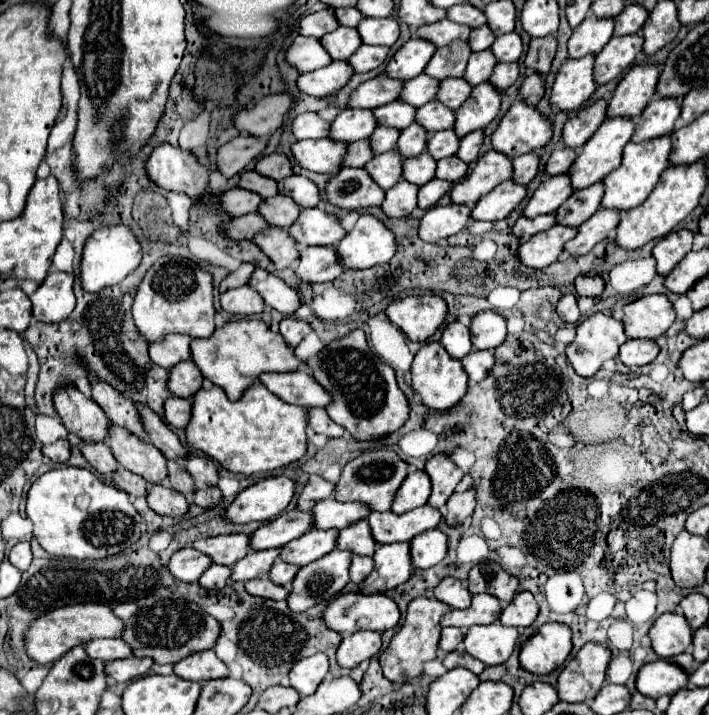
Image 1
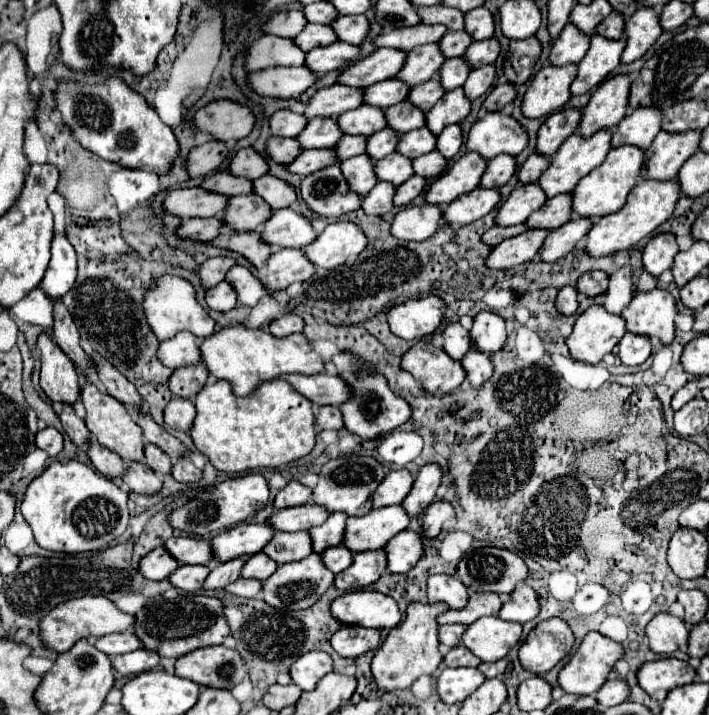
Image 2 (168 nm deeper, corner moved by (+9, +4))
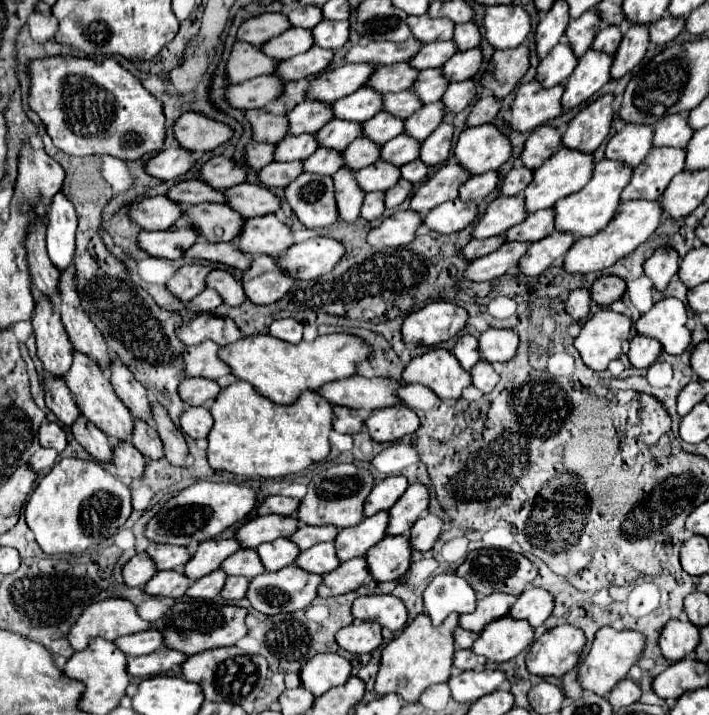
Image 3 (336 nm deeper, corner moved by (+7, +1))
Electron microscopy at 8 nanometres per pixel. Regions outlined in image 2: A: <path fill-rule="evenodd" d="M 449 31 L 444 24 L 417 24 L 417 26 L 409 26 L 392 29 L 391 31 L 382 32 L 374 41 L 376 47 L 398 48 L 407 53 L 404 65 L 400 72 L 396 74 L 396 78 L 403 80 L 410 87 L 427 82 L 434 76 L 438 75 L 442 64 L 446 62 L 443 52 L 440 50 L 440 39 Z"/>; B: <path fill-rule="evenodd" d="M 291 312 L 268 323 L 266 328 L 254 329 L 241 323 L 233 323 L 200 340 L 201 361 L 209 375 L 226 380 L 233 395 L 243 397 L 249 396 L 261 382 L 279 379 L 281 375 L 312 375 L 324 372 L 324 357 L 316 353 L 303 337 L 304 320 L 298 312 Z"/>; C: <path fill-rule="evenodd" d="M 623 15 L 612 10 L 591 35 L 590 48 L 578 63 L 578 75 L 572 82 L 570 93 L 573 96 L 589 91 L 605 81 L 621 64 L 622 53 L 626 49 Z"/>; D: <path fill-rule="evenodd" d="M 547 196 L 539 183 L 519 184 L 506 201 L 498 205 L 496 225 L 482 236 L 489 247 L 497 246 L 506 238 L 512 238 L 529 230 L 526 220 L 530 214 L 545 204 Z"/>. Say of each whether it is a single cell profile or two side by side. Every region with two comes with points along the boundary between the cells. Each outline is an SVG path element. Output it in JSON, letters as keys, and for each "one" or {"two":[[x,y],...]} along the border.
{"A":{"two":[[438,43],[430,42],[419,45],[406,52]]},"B":{"two":[[265,328],[278,336],[297,332],[301,333]]},"C":{"two":[[595,33],[597,32],[603,37],[611,39],[623,37]]},"D":{"two":[[525,223],[510,225],[496,225]]}}

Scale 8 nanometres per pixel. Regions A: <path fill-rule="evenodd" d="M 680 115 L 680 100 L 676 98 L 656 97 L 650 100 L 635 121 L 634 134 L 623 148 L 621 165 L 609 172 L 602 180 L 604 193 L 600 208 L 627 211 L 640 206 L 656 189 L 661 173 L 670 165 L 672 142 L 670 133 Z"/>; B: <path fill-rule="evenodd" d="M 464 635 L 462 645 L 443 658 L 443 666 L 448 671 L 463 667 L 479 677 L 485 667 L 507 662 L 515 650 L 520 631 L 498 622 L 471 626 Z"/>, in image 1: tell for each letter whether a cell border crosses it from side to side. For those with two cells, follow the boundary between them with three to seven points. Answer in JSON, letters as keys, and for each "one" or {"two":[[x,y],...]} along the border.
{"A":{"two":[[669,134],[666,133],[644,141],[630,141]]},"B":{"two":[[463,645],[469,653],[485,666]]}}

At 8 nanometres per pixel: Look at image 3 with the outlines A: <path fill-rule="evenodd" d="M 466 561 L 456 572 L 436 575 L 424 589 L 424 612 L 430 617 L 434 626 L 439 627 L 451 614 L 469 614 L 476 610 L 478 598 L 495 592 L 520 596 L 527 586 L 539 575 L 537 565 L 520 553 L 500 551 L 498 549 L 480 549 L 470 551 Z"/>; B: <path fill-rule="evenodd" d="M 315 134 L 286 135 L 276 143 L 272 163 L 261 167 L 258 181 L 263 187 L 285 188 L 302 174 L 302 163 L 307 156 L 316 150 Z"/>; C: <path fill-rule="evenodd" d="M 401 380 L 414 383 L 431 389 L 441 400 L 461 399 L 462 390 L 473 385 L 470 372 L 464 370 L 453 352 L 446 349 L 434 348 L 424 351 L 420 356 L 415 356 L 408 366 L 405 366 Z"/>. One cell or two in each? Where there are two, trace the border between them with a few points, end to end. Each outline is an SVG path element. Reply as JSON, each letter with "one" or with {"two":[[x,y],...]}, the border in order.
{"A":{"two":[[454,572],[467,582],[478,597]]},"B":{"two":[[273,161],[287,161],[300,162]]},"C":"one"}

